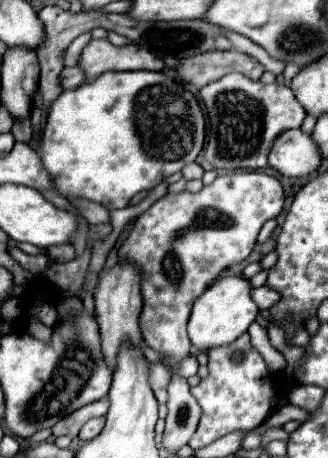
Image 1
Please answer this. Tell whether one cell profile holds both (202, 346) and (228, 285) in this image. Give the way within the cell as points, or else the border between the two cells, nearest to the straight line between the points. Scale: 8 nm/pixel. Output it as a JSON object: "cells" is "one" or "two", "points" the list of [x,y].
{"cells":"one","points":[[217,319]]}

